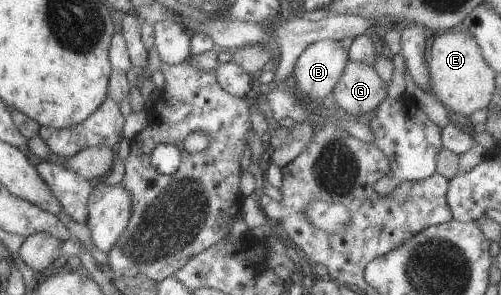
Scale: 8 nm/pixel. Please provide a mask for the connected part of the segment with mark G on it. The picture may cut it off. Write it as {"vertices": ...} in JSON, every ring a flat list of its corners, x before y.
{"vertices":[[350,61,333,95,336,105,363,119,387,98,387,88,372,66]]}

